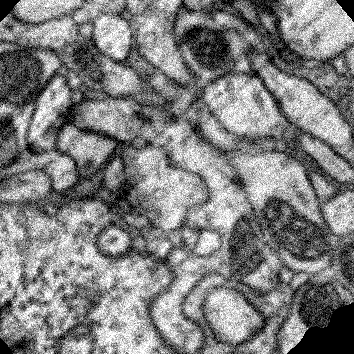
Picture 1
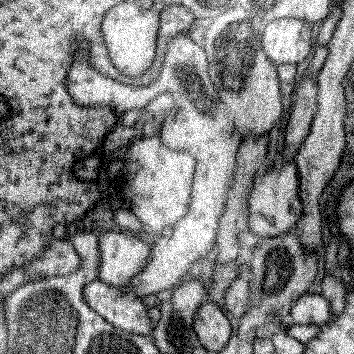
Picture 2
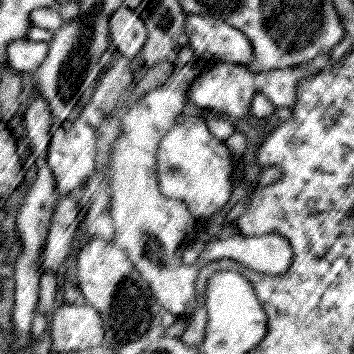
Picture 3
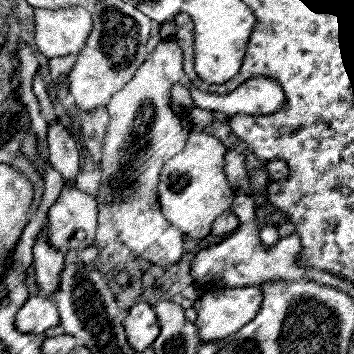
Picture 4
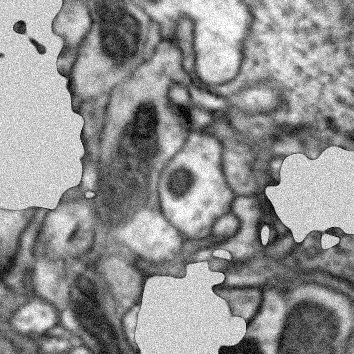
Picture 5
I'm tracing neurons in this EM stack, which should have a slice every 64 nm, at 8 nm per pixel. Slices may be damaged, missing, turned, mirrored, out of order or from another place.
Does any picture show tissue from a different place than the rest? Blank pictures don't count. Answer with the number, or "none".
none

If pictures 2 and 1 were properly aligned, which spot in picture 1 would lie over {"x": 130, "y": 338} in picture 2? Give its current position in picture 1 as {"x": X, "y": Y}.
{"x": 41, "y": 79}

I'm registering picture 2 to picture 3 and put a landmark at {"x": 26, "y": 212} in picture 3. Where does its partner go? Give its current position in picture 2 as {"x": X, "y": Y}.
{"x": 329, "y": 156}

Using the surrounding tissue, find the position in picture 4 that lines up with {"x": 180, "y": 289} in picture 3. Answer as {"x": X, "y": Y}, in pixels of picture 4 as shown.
{"x": 171, "y": 65}

